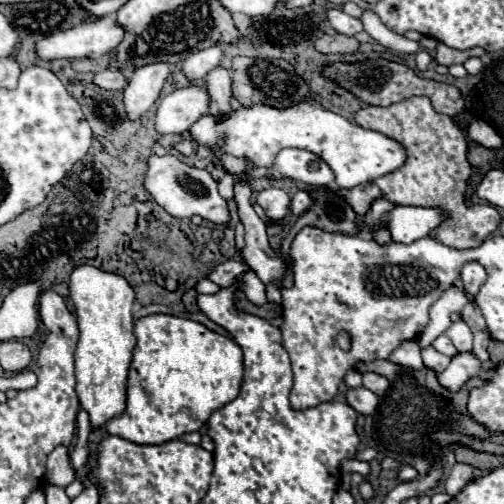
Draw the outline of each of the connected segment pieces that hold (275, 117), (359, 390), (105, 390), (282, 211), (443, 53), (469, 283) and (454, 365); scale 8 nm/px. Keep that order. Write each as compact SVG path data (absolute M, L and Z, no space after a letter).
M308 101L294 103L286 109L258 103L252 107L240 107L232 113L206 113L188 129L188 133L198 145L210 151L220 149L234 157L246 159L250 167L272 165L278 151L284 147L312 151L330 165L336 175L338 187L356 187L380 175L392 173L402 167L406 159L404 149L394 139L388 139L378 131L368 131L360 125L354 125L348 119Z
M346 387L344 391L346 403L350 407L354 407L358 413L362 415L372 415L376 411L376 403L378 403L378 395L374 395L370 389L366 387Z
M82 265L72 271L70 301L76 309L80 327L80 339L74 353L76 395L82 409L90 415L92 431L98 431L106 421L122 415L126 409L126 377L136 347L136 337L132 333L134 291L124 277Z
M276 187L260 191L258 197L256 197L256 203L264 209L266 217L272 219L272 221L284 219L288 215L288 211L290 211L290 197L288 197L288 193L282 191L282 189L276 189Z
M438 43L436 45L436 55L434 59L440 63L440 65L454 65L454 63L464 63L466 59L470 57L482 57L486 51L482 47L472 47L472 49L464 49L464 51L458 51L458 49L450 49L448 45L444 43Z
M468 261L462 267L462 283L470 295L476 295L484 281L486 281L486 271L478 261Z
M470 351L466 353L458 353L452 357L450 365L440 373L440 383L444 383L444 387L448 387L450 391L458 391L468 379L478 377L478 367L482 363L478 361L478 357Z

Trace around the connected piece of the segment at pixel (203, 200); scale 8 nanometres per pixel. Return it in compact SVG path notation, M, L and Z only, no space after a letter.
M152 153L148 157L148 171L144 177L144 189L172 217L184 219L184 217L200 215L202 219L208 219L216 225L226 225L230 219L226 199L220 197L220 193L216 189L216 181L210 177L210 173L204 169L184 165L174 153L166 153L166 155Z

